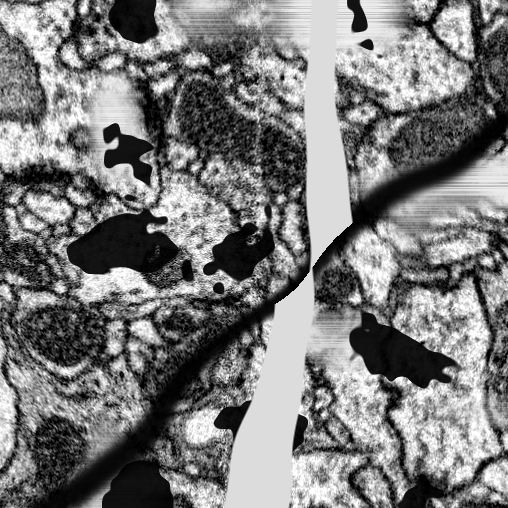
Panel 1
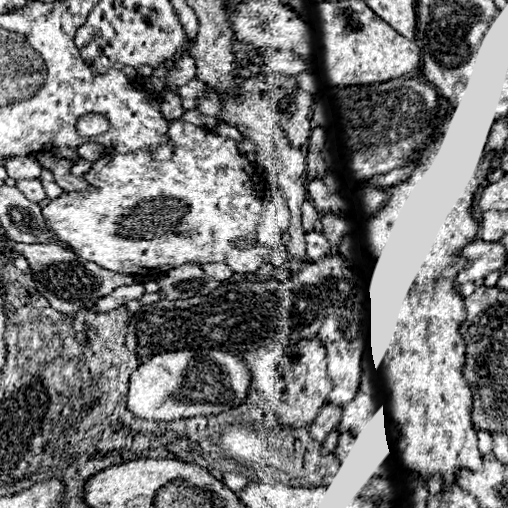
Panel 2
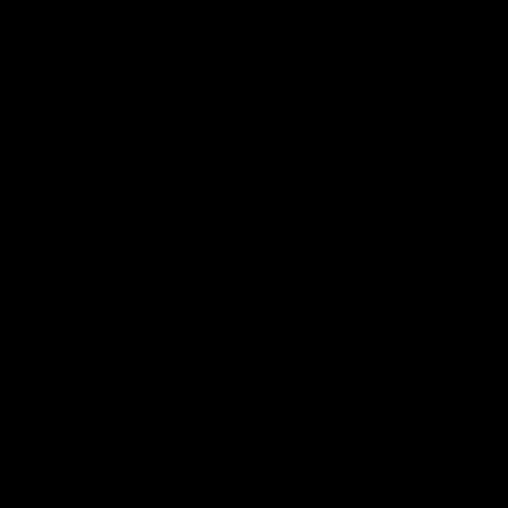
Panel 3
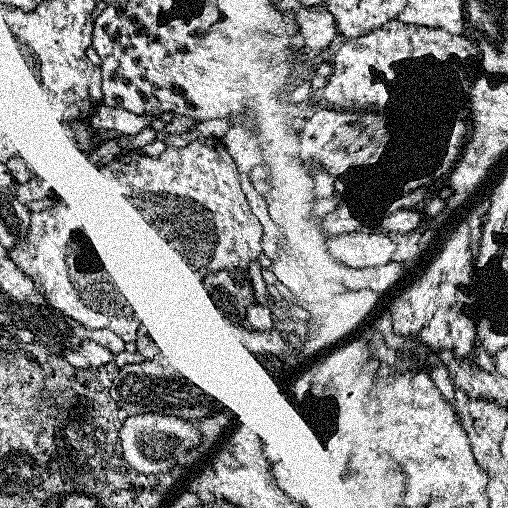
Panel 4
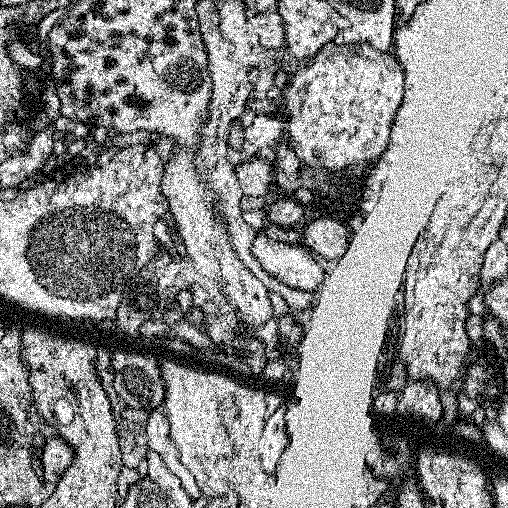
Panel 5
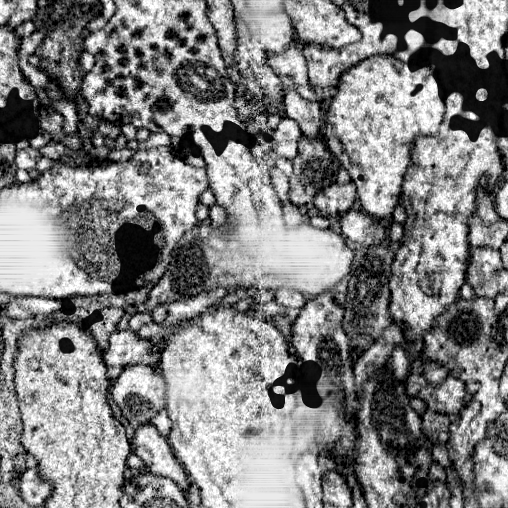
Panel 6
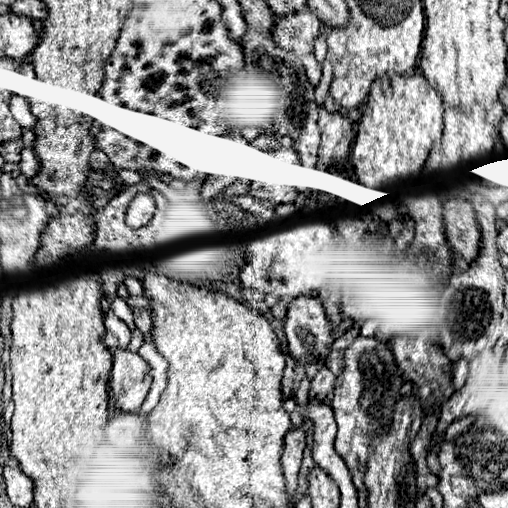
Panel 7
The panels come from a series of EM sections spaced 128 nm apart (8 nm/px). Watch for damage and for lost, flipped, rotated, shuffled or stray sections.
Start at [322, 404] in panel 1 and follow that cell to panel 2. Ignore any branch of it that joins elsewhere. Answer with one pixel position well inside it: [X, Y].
[328, 419]

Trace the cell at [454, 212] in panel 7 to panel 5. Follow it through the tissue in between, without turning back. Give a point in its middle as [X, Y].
[504, 298]

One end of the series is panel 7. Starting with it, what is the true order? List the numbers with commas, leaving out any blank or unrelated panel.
7, 6, 5, 4, 2, 1

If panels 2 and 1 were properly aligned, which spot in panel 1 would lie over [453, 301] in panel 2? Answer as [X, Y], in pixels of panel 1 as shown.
[481, 281]

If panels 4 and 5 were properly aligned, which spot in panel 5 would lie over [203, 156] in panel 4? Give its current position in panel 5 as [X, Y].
[141, 158]

